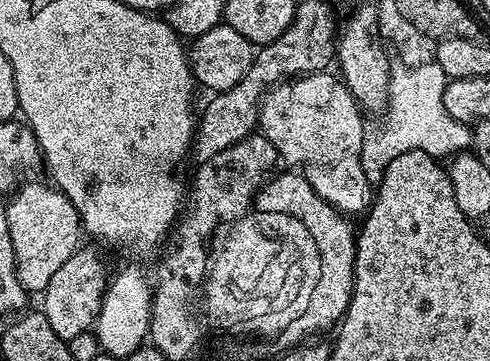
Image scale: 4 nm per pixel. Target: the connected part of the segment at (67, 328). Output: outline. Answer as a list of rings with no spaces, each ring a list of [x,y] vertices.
[[[78,248],[71,259],[67,259],[67,263],[55,271],[55,276],[51,283],[47,283],[40,298],[42,301],[39,309],[45,314],[47,323],[51,323],[51,331],[55,331],[55,335],[66,342],[75,339],[75,335],[90,332],[96,326],[105,291],[111,280],[110,270],[105,270],[104,259],[95,250],[85,248]]]

